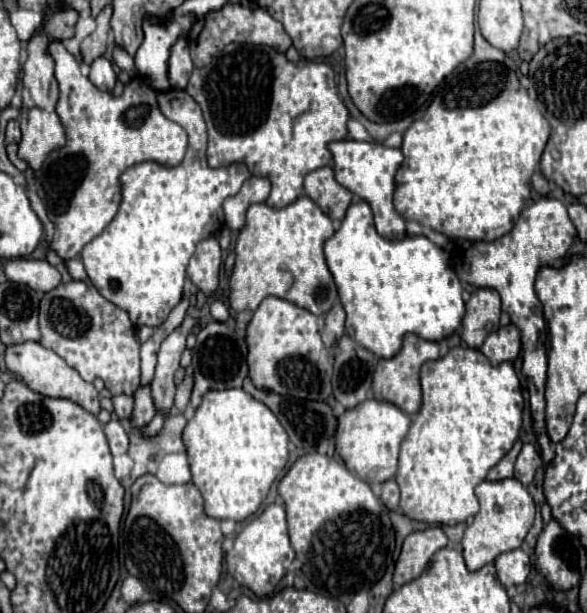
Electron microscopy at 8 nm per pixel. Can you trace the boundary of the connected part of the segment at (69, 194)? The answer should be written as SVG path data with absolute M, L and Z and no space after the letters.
M53 41L49 53L55 59L55 79L59 83L57 115L67 129L67 143L53 149L45 159L37 175L37 189L49 219L55 223L53 251L63 259L73 259L117 215L121 173L143 161L179 165L187 149L187 133L159 111L157 91L149 87L145 77L133 77L125 91L115 97L109 91L99 91L81 75L79 63L63 43Z

